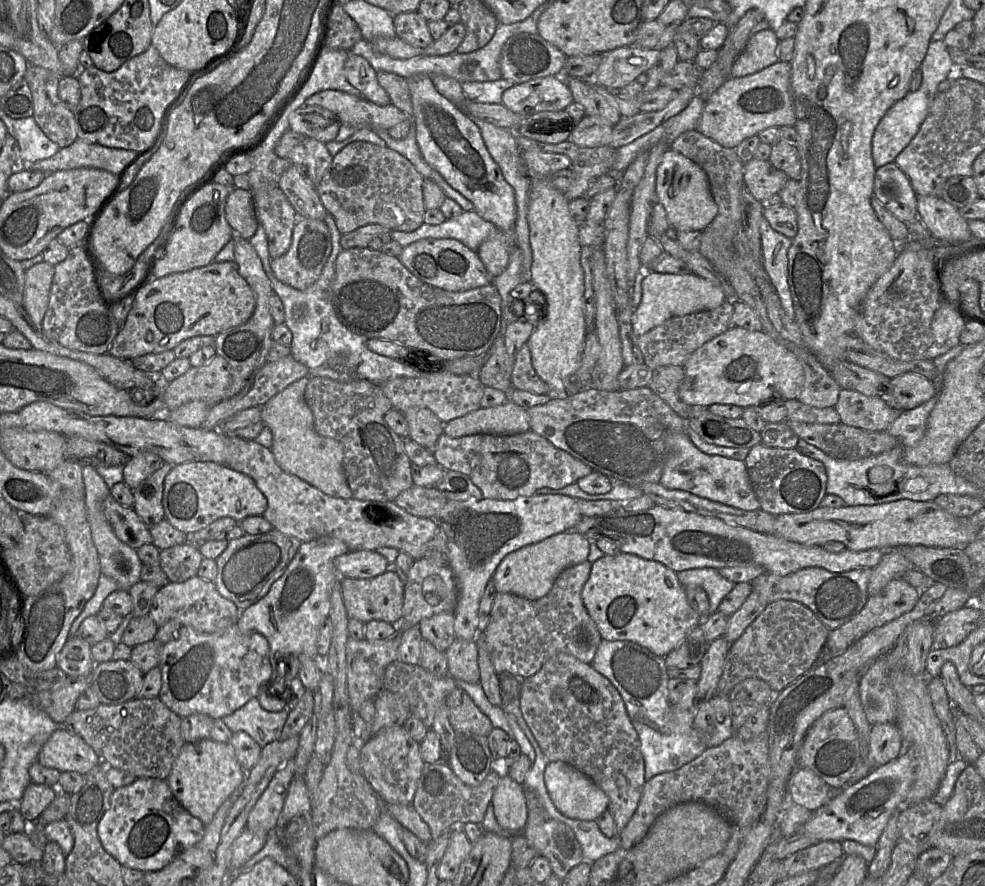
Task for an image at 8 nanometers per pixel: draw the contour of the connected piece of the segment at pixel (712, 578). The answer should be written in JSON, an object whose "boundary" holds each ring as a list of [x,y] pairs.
{"boundary":[[[711,567],[693,568],[677,572],[681,585],[688,587],[699,586],[703,588],[709,598],[709,610],[717,612],[722,599],[733,589],[735,583],[724,578],[719,570]]]}

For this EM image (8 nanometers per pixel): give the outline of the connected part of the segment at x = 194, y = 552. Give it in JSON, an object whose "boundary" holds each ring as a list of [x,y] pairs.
{"boundary":[[[189,542],[160,550],[159,566],[169,582],[184,582],[197,576],[203,555],[198,547]]]}

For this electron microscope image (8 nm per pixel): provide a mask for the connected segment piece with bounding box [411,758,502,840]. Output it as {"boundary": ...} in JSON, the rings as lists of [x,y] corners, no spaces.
{"boundary":[[[447,758],[432,764],[425,763],[411,804],[428,824],[431,840],[436,839],[449,828],[461,827],[468,822],[480,824],[501,775],[502,766],[493,768],[478,786],[469,786],[453,772]]]}

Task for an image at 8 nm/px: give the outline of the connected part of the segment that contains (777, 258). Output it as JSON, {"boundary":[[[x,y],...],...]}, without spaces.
{"boundary":[[[762,217],[760,221],[762,263],[780,298],[783,309],[794,320],[794,308],[788,284],[787,252],[792,239],[775,231]]]}

